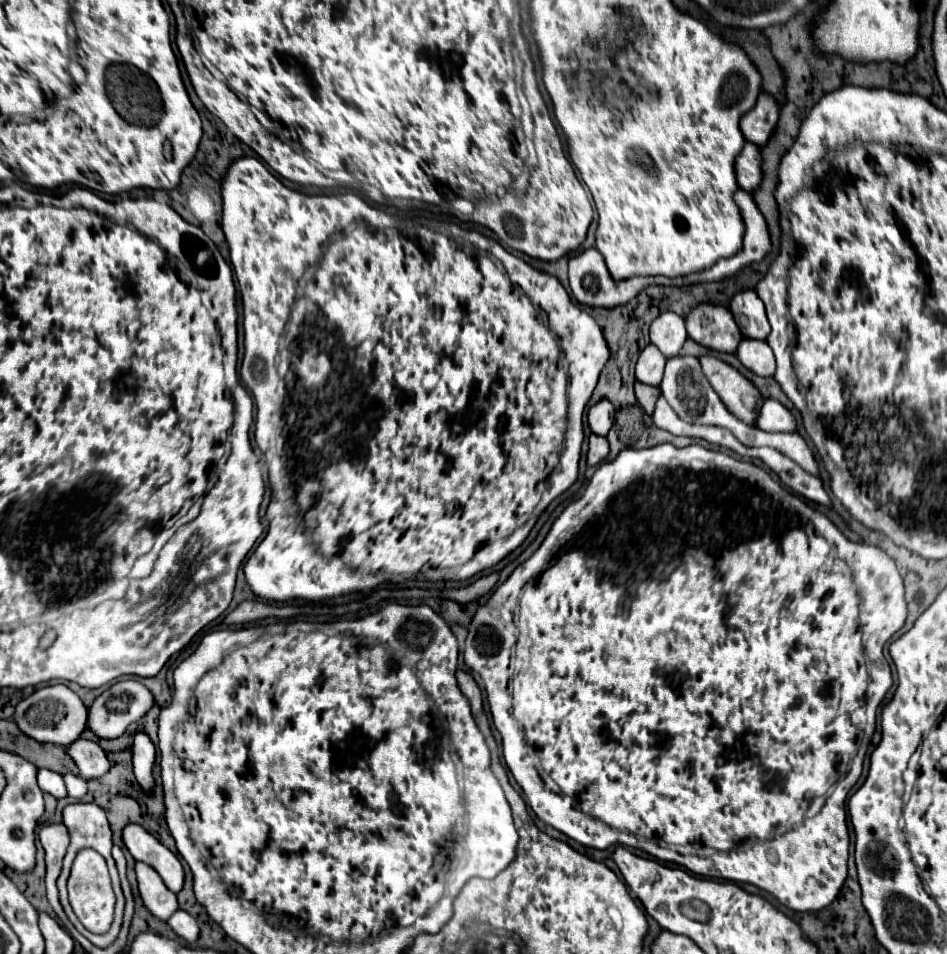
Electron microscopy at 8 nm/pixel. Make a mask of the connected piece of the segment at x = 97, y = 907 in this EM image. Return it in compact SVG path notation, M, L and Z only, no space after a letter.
M83 848L73 862L67 888L69 888L71 908L77 914L79 922L95 934L105 934L105 930L109 930L113 922L113 908L115 908L115 894L111 890L111 880L109 880L105 858L91 848Z

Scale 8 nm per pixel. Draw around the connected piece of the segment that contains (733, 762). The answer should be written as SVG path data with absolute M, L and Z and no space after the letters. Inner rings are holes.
M661 444L661 446L655 446L655 448L645 448L645 450L635 450L635 448L625 448L625 450L621 450L621 452L619 452L619 454L617 454L617 458L615 458L615 460L611 460L611 461L605 461L605 462L603 462L603 464L601 464L601 466L599 466L599 468L597 468L597 472L595 472L595 474L593 474L593 478L591 478L591 482L589 482L589 484L587 484L587 488L585 488L585 492L583 492L583 494L581 494L581 498L579 498L579 500L575 500L575 502L571 502L571 504L569 504L569 506L567 506L567 508L565 508L565 510L563 510L563 512L561 512L561 516L559 516L559 518L557 518L557 520L555 520L555 522L553 522L553 526L551 526L551 530L549 530L549 534L547 534L547 538L545 538L545 540L543 540L543 544L541 544L541 546L539 546L539 550L537 550L537 552L535 552L535 554L533 554L533 556L531 556L531 558L529 558L529 560L527 560L527 562L523 562L523 564L521 564L521 566L517 566L517 568L515 568L515 570L513 570L513 574L511 574L511 576L509 576L509 578L507 578L507 580L505 580L505 582L503 582L503 584L501 584L501 586L499 586L499 588L497 588L497 590L495 590L495 592L493 592L493 596L491 596L491 598L489 598L489 600L487 600L487 604L483 604L483 606L481 606L481 608L479 608L479 610L477 610L477 614L475 614L475 616L473 616L473 622L471 622L471 624L469 624L469 634L467 634L467 642L465 642L465 664L467 664L467 668L469 668L469 670L473 670L473 672L477 672L477 674L479 674L479 676L481 676L481 678L483 678L483 684L485 684L485 692L487 692L487 700L489 700L489 706L491 706L491 714L493 714L493 722L495 722L495 728L497 728L497 730L499 730L499 732L501 732L501 736L503 736L503 756L505 756L505 762L507 762L507 768L509 768L509 770L511 770L511 774L513 774L513 778L515 778L515 780L517 780L517 784L519 784L519 786L521 786L521 788L523 788L523 794L525 794L525 802L527 802L527 804L529 804L529 806L531 806L531 810L533 810L533 812L535 812L535 816L537 816L537 818L539 818L539 820L541 820L541 822L545 822L545 824L549 824L549 826L553 826L553 828L557 828L557 830L559 830L559 832L563 832L563 834L565 834L565 836L569 836L569 838L573 838L573 840L575 840L575 842L579 842L579 844L583 844L583 846L589 846L589 848L599 848L599 850L605 850L605 848L609 848L609 846L613 846L613 844L621 844L621 846L627 846L627 848L637 848L637 850L645 850L645 852L647 852L647 854L649 854L649 856L653 856L653 858L657 858L657 860L661 860L661 862L673 862L673 864L679 864L679 866L685 866L685 868L687 868L687 870L691 870L691 872L693 872L693 874L699 874L699 876L707 876L707 878L721 878L721 880L731 880L731 882L745 882L745 884L753 884L753 886L757 886L757 888L761 888L761 890L765 890L765 892L769 892L769 894L771 894L771 896L775 896L775 898L777 898L777 900L779 900L779 904L783 904L783 906L787 906L787 908L791 908L791 910L795 910L795 912L817 912L817 910L821 910L821 908L825 908L825 906L829 906L829 904L831 904L831 902L833 902L833 900L835 900L835 896L837 896L837 894L839 894L839 890L841 890L841 888L843 888L843 884L845 884L845 880L847 880L847 860L849 860L849 832L847 832L847 814L845 814L845 800L847 800L847 794L849 794L849 790L851 790L851 788L853 788L853 786L855 786L855 782L857 782L857 780L859 780L859 776L861 776L861 772L863 772L863 758L865 758L865 752L867 752L867 746L869 746L869 742L871 742L871 736L873 736L873 732L875 732L875 728L876 728L876 726L875 726L875 724L873 724L873 721L876 721L876 713L877 713L877 710L878 710L878 709L879 709L879 707L880 707L880 705L881 705L881 703L882 703L882 701L883 701L883 699L884 699L884 698L885 698L885 694L887 694L887 690L889 690L889 688L891 688L891 684L893 684L893 678L891 678L891 668L889 668L889 664L887 664L887 660L885 660L885 656L883 656L883 646L885 646L885 644L887 644L887 640L889 640L889 638L891 638L891 636L893 636L893 634L895 634L895 632L897 632L897 630L901 630L901 626L903 626L903 624L905 624L905 618L907 618L907 604L905 604L905 596L903 596L903 578L901 578L901 574L899 574L899 572L897 572L897 566L895 566L895 562L893 562L893 560L891 560L891 558L889 558L889 556L887 556L887 554L885 554L885 552L883 552L883 550L881 550L881 548L877 548L877 546L867 546L867 544L855 544L855 542L851 542L851 540L847 540L847 538L845 538L845 536L843 536L843 534L841 534L841 532L839 532L839 534L837 534L837 532L835 532L835 534L833 534L833 528L837 528L837 526L835 526L835 524L833 524L833 522L829 522L829 520L827 520L827 518L825 518L825 516L823 516L823 514L821 514L821 512L817 512L817 510L809 510L809 508L807 508L807 504L805 504L805 500L801 500L801 498L797 498L797 496L795 496L795 494L791 494L791 492L789 492L789 490L785 490L785 488L783 488L783 486L781 486L781 484L779 484L779 482L777 482L777 480L773 480L773 478L771 478L771 476L769 476L769 474L767 474L767 472L765 472L765 470L763 470L763 468L759 468L759 466L755 466L755 464L749 464L749 462L741 462L741 460L735 460L735 458L731 458L731 456L729 456L729 454L725 454L725 452L717 452L717 450L707 450L707 448L703 448L703 446L699 446L699 444L693 444L693 446L687 446L687 448L675 448L675 446L673 446L673 444ZM871 684L875 684L875 686L877 686L877 696L873 696L873 694L869 694L869 686L871 686ZM583 726L587 726L587 728L585 728L585 736L587 736L587 738L583 738L583 736L581 736L581 734L579 734L579 732L581 732L581 728L583 728ZM863 734L865 734L865 740L863 740L863 744L861 744L861 748L859 748L859 744L857 744L857 742L859 742L859 738L863 738ZM833 784L835 784L835 790L833 790L833 794L831 794L831 796L829 796L829 798L827 798L827 802L825 802L825 804L823 804L823 808L819 808L819 810L821 810L821 812L819 812L819 810L817 810L817 816L813 816L813 818L807 818L807 804L811 804L811 800L813 800L813 798L817 798L817 796L825 796L825 792L827 792L827 790L829 790L829 788L831 788L831 786L833 786Z

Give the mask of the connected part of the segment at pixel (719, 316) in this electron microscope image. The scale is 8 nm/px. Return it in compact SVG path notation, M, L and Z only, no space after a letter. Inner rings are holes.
M699 304L685 316L685 328L691 340L717 350L735 352L743 334L733 322L733 314L717 304Z

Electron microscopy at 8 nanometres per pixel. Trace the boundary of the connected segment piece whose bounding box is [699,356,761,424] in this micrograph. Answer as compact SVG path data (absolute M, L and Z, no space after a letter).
M715 356L699 358L703 374L707 376L713 390L719 394L721 402L743 422L753 424L753 414L757 414L757 402L761 402L759 390L741 376L733 366L725 364Z

